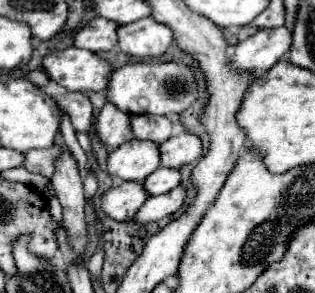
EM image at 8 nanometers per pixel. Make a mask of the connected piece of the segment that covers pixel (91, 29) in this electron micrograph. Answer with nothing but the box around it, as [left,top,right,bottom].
[74,17,118,53]

